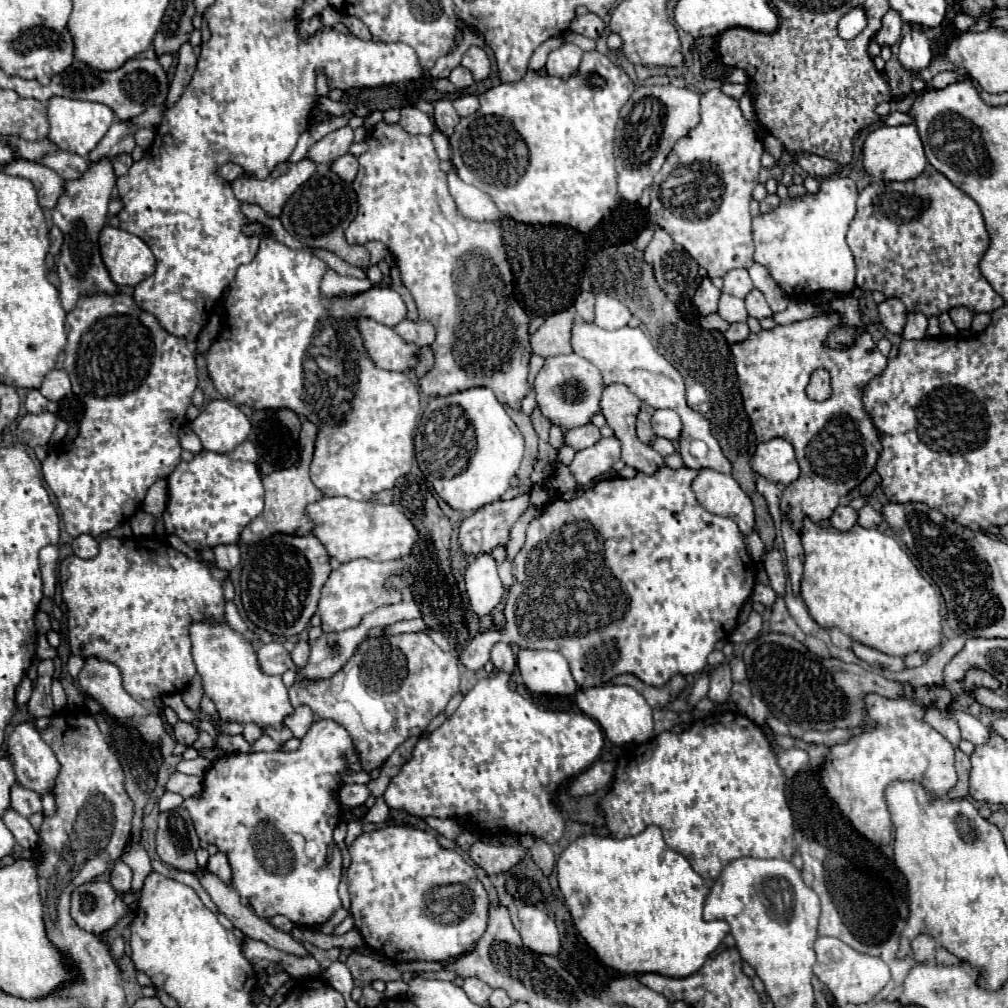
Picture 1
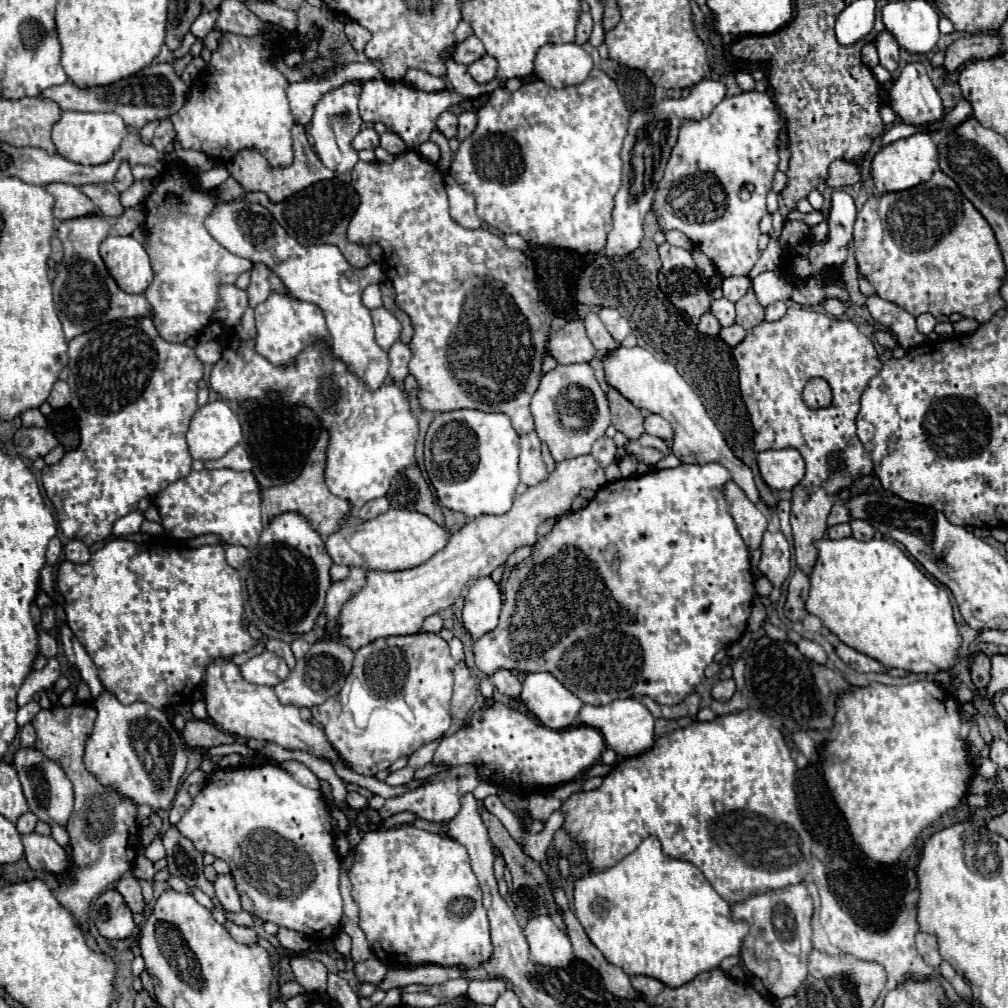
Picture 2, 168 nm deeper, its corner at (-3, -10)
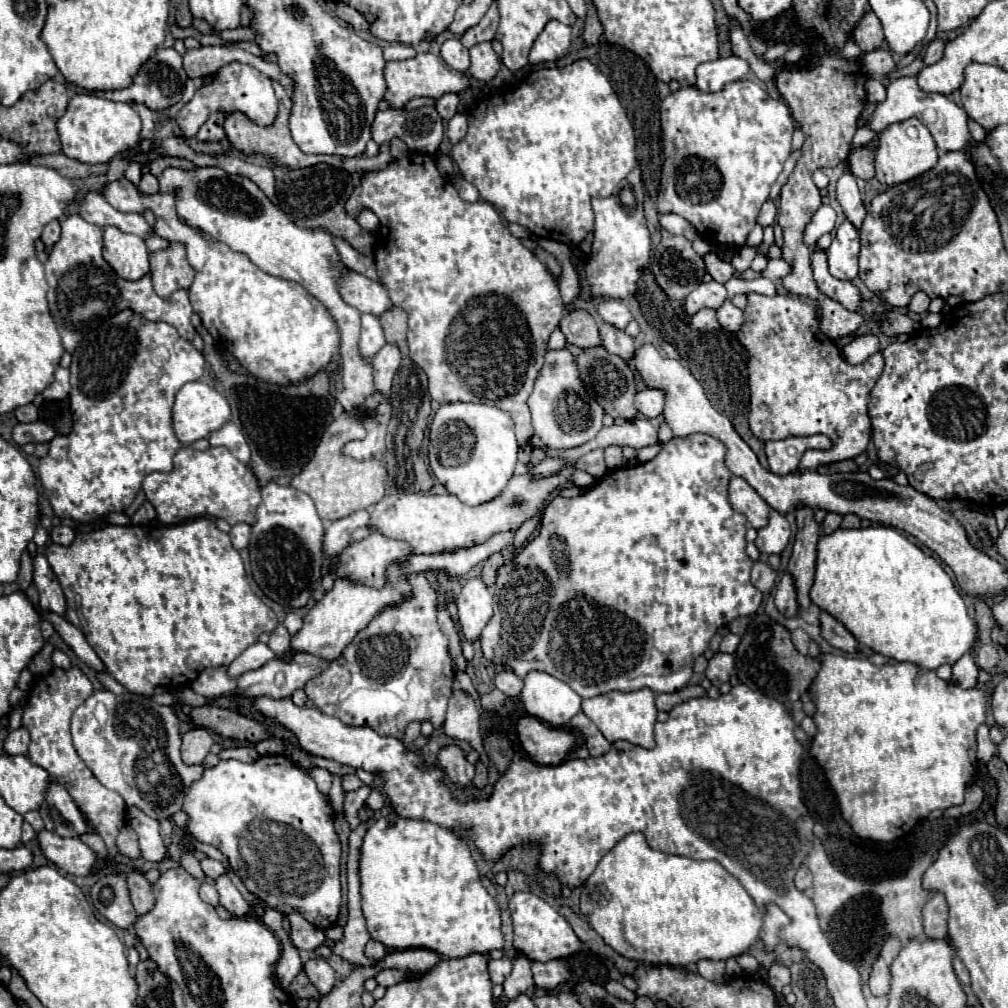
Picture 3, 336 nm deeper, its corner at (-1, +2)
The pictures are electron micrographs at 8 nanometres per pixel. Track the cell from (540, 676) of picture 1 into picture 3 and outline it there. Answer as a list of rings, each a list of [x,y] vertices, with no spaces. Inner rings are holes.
[[[529,672],[521,692],[523,708],[541,722],[563,728],[581,710],[581,696],[547,672]]]

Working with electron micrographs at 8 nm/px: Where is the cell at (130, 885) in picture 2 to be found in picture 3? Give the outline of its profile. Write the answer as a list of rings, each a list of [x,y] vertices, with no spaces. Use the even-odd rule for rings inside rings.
[[[131,872],[127,876],[127,882],[129,882],[129,892],[131,892],[131,900],[133,900],[137,916],[147,914],[155,906],[155,896],[153,896],[151,884],[145,880],[145,876],[141,872]]]

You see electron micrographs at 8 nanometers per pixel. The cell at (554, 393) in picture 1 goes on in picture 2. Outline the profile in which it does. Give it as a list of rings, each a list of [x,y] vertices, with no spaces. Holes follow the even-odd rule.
[[[559,364],[547,372],[531,400],[531,414],[535,418],[537,436],[549,446],[555,462],[589,454],[593,442],[603,438],[607,426],[611,424],[607,394],[599,386],[589,364]]]

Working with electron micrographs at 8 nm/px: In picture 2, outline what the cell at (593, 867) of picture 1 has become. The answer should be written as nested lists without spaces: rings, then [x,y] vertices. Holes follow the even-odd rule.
[[[657,836],[645,838],[635,852],[615,866],[607,870],[589,870],[579,876],[575,880],[575,914],[591,944],[599,948],[609,964],[623,968],[629,976],[651,976],[673,988],[691,982],[701,972],[717,968],[723,958],[739,954],[747,934],[747,924],[731,920],[729,902],[711,888],[701,870],[691,862],[665,856]]]

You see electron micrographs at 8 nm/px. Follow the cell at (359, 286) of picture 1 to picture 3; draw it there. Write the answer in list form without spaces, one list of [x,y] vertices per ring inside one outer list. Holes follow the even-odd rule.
[[[129,180],[111,182],[101,192],[119,212],[143,214],[151,210],[156,218],[153,227],[156,234],[185,246],[187,260],[195,270],[195,280],[189,286],[193,310],[201,316],[203,326],[213,336],[217,348],[231,352],[241,368],[251,372],[253,378],[287,386],[291,382],[311,378],[331,360],[339,346],[339,328],[325,304],[311,296],[301,284],[259,272],[247,256],[233,252],[227,244],[205,238],[183,224],[175,216],[175,200],[171,200],[171,195],[143,194]]]

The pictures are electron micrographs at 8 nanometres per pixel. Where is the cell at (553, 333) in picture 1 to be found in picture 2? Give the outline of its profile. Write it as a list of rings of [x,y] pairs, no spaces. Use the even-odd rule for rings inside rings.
[[[575,318],[569,320],[559,332],[549,336],[547,354],[555,358],[559,364],[573,364],[573,362],[591,362],[597,356],[597,350],[587,338],[583,322]]]

